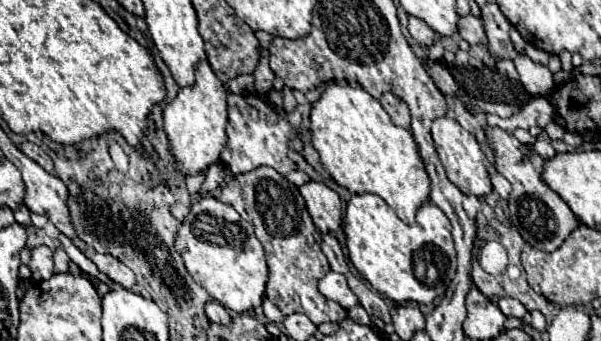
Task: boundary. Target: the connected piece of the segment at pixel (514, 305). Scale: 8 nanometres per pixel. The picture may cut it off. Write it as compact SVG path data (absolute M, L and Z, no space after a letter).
M500 298L498 300L498 308L506 316L516 316L516 318L522 318L522 320L528 320L530 318L530 312L516 298Z

